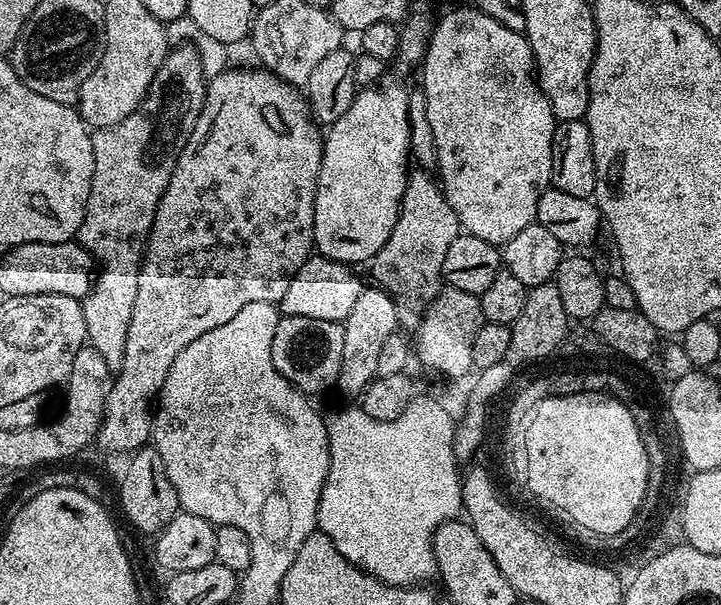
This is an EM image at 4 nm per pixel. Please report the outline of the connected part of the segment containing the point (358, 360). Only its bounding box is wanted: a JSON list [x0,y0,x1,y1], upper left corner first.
[335,286,398,398]

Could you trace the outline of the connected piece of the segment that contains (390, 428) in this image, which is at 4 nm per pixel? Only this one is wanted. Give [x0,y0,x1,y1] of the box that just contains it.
[316,394,462,588]

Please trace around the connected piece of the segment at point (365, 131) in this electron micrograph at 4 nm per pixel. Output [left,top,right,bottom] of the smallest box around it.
[312,78,410,266]

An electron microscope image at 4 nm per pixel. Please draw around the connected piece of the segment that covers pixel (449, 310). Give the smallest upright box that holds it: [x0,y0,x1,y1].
[414,287,483,377]

